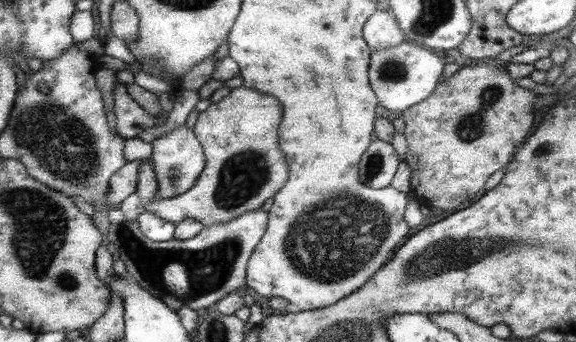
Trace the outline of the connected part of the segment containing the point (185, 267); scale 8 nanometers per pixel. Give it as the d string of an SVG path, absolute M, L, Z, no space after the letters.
M110 209L110 228L107 238L110 244L116 246L118 258L127 268L128 276L136 281L140 288L150 292L150 296L162 300L174 312L180 308L192 310L208 309L214 307L224 296L234 293L238 288L246 285L246 270L248 261L265 235L269 221L269 212L262 209L244 212L234 220L222 224L212 224L210 228L204 227L194 238L188 240L167 240L154 242L139 229L137 221L128 220L125 214L118 209Z

